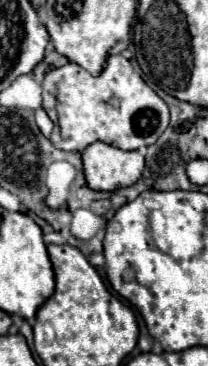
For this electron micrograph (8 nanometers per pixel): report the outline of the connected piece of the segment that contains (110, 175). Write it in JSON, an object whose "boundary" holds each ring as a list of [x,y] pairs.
{"boundary":[[[102,141],[88,145],[82,151],[82,161],[88,187],[98,191],[130,187],[144,171],[144,155],[140,151],[124,151]]]}

